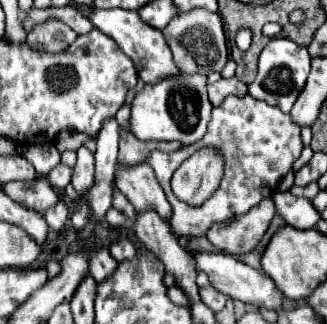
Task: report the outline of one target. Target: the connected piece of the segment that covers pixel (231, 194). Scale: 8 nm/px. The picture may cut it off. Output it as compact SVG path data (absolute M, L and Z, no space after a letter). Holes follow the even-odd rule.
M247 94L243 98L227 96L219 106L215 106L211 122L207 126L207 134L201 140L197 140L195 144L183 146L181 150L171 154L151 152L147 158L147 164L151 164L151 168L155 170L157 180L165 190L165 196L173 208L173 232L177 236L203 236L213 222L223 222L223 220L229 220L231 216L245 214L251 208L255 208L263 198L273 196L277 190L277 184L291 170L301 150L303 150L303 142L301 142L299 124L293 124L293 118L281 112L277 106L255 100ZM201 148L221 150L225 160L225 174L219 190L203 206L195 208L181 202L171 192L169 182L177 166Z

